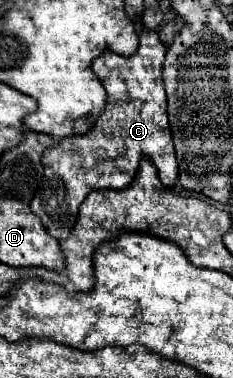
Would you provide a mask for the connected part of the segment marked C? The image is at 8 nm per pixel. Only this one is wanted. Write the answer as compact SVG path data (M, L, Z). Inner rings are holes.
M135 22L139 34L139 50L135 56L125 58L111 50L105 50L93 62L93 72L101 78L109 104L105 112L99 116L93 130L85 136L63 138L57 148L47 148L43 154L45 166L45 186L31 200L31 210L41 218L41 224L55 240L65 240L79 214L81 202L87 198L91 190L117 190L127 188L133 182L141 158L149 158L159 174L159 180L165 188L173 188L177 184L177 158L173 150L171 130L167 122L167 100L163 88L163 60L165 60L165 44L157 38L155 30L143 28ZM95 170L99 180L91 188L81 182L81 174Z

